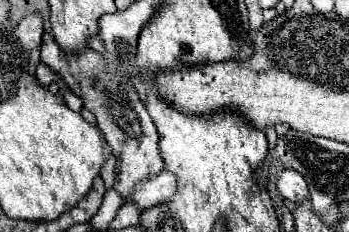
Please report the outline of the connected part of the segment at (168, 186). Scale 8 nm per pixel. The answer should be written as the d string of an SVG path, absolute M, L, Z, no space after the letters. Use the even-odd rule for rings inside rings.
M161 171L153 179L145 179L137 183L131 193L131 198L140 209L149 209L157 203L165 203L175 193L175 177L169 171Z

